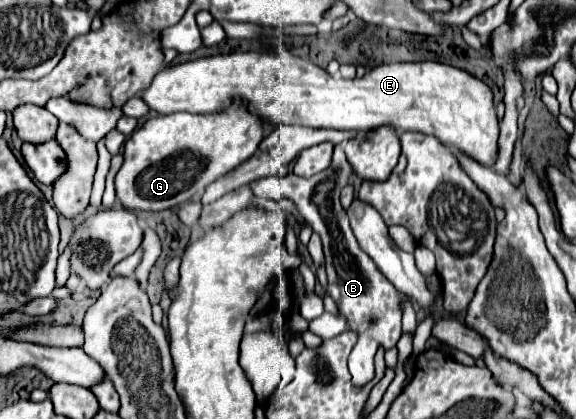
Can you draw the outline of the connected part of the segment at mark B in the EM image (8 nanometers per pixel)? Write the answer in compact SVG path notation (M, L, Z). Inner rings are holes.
M336 145L332 165L326 171L318 173L318 177L302 179L290 173L288 177L282 179L262 177L252 181L250 185L252 185L252 193L256 193L258 199L292 201L300 217L308 221L312 229L320 235L324 259L326 259L326 275L328 275L328 285L324 293L336 301L338 311L346 317L348 329L358 335L358 341L348 359L348 369L352 373L352 383L364 385L374 377L376 349L378 347L390 349L398 343L402 335L402 303L408 301L410 297L396 291L396 287L380 273L380 269L376 269L374 261L360 249L356 237L352 235L348 213L340 205L340 191L342 187L346 187L350 175L352 175L352 167L346 161L342 147Z

